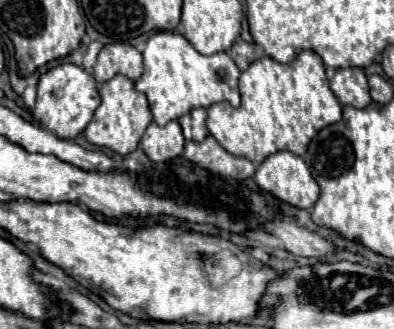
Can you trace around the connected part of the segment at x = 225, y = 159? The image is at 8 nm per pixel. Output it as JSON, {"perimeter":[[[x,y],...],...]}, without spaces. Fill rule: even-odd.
{"perimeter":[[[211,134],[203,142],[187,140],[185,158],[199,164],[205,170],[217,172],[227,178],[237,178],[237,180],[249,178],[255,172],[255,164],[251,160],[229,154],[225,148],[221,148],[221,144]]]}

